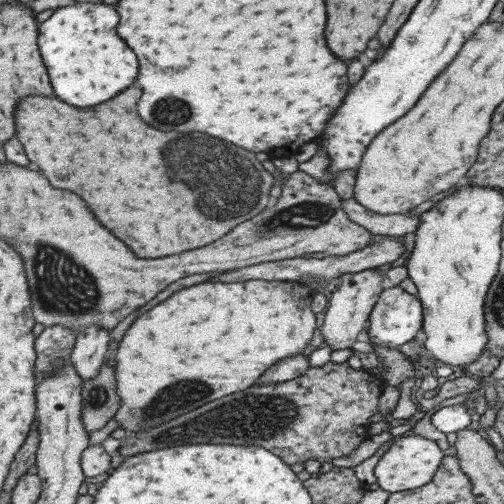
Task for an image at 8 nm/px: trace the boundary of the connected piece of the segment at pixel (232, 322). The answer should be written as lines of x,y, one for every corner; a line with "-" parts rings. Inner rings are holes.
248,280
248,282
220,282
206,281
195,284
194,286
183,288
177,293
172,294
170,298
166,298
164,302
160,302
158,306
154,306
150,312
146,312
144,316
140,316
136,322
130,325
130,328
124,333
122,340
116,348
117,355
115,357
116,366
114,373
117,380
117,393
121,398
121,407
115,414
114,418
120,423
120,428
127,432
137,433
152,426
158,426
162,422
168,422
180,414
186,414
186,410
194,410
200,404
218,400
222,396
234,394
238,390
248,388
254,380
260,378
262,372
266,372
266,368
274,366
276,362
280,362
282,358
288,356
296,356
302,354
306,350
314,330
316,330
316,315
311,310
311,301
313,300
314,292
306,285
293,281
266,281
266,280

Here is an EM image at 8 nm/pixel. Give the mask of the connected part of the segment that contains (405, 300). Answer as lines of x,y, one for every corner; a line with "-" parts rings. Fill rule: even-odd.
400,286
383,289
379,300
376,302
369,316
368,329
363,334
368,334
368,341
380,346
396,348
407,344
418,334
423,325
422,304
417,295
409,294

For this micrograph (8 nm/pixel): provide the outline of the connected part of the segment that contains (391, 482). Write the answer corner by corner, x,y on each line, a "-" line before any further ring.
415,434
399,437
398,441
393,442
393,445
380,457
375,466
376,483
390,494
420,488
434,478
443,456
444,451
438,447
435,439

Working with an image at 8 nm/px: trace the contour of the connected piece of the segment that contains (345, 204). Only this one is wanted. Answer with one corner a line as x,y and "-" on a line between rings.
354,197
341,199
341,207
345,215
366,230
375,235
386,237
402,237
411,235
418,228
420,212
426,212
432,206
432,202
424,202
418,206
416,212
402,214
376,214
364,208

